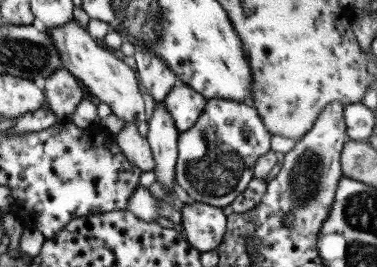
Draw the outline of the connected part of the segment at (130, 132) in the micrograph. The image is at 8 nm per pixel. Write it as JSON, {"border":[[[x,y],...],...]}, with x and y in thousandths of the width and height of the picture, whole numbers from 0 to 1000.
{"border":[[[329,461],[305,509],[318,569],[374,640],[403,640],[408,603],[390,524],[361,487],[363,468]]]}

